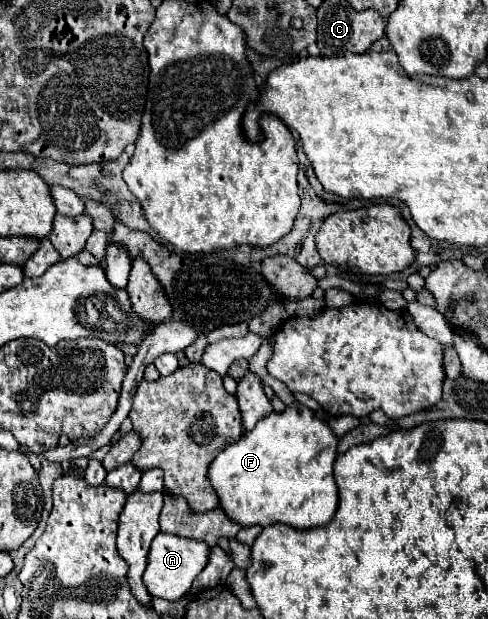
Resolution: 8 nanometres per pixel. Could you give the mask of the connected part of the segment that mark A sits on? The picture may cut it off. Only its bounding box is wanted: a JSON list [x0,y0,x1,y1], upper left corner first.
[143,531,209,599]

